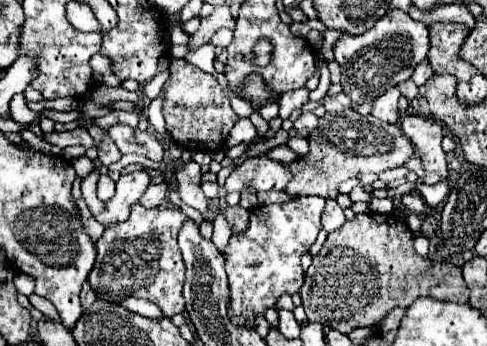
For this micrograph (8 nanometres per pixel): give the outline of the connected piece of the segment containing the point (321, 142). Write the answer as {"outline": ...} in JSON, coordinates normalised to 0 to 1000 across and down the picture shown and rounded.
{"outline":[[[725,315],[704,321],[704,332],[667,327],[655,344],[651,379],[639,379],[634,390],[634,442],[602,471],[581,471],[602,506],[585,558],[598,569],[659,564],[667,575],[692,575],[692,546],[704,523],[745,500],[782,500],[823,483],[840,454],[848,454],[848,419],[823,384],[819,355],[795,355],[778,344],[766,350],[766,338],[745,338]]]}

